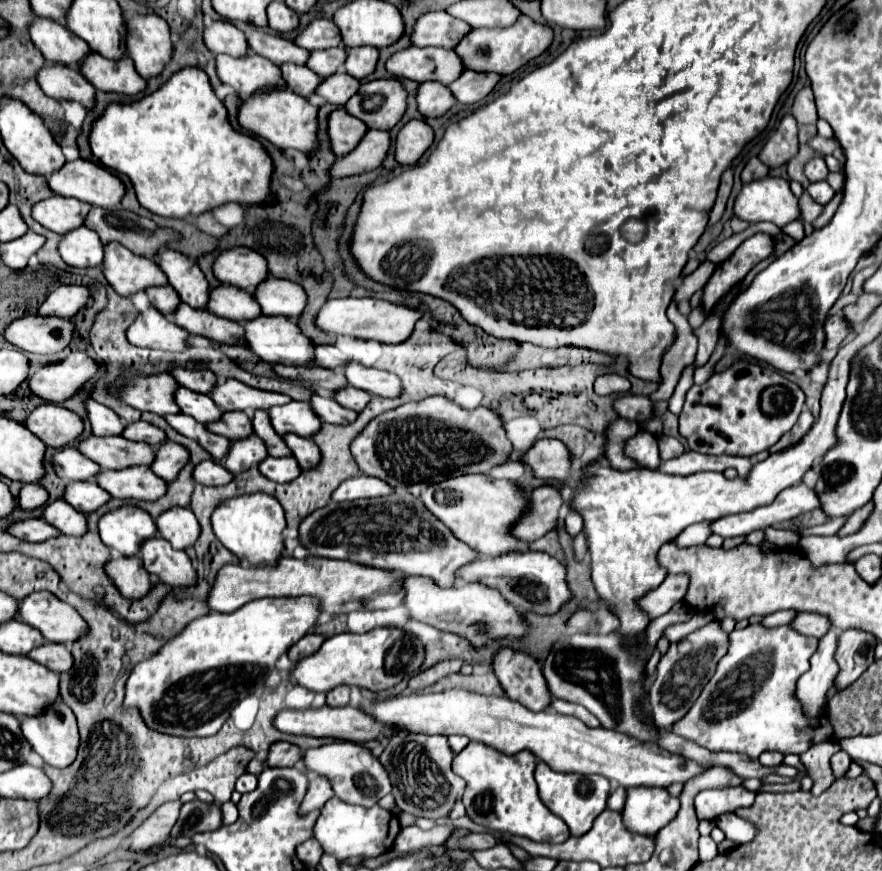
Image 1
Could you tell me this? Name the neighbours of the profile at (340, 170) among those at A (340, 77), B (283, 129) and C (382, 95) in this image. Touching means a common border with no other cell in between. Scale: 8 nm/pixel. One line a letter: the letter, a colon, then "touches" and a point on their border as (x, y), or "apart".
A: apart
B: apart
C: touches (378, 129)

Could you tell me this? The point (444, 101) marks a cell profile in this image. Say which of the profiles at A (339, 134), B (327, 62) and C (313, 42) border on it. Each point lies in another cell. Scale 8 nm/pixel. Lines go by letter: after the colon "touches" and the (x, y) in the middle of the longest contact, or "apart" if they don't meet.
A: apart
B: apart
C: apart

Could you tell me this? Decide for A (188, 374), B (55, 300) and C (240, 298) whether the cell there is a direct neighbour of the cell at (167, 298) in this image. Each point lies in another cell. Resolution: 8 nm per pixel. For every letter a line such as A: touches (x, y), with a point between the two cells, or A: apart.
A: apart
B: apart
C: apart

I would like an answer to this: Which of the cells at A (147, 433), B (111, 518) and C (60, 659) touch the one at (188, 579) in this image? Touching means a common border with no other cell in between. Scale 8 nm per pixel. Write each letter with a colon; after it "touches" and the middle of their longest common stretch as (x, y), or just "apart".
A: apart
B: touches (144, 541)
C: apart

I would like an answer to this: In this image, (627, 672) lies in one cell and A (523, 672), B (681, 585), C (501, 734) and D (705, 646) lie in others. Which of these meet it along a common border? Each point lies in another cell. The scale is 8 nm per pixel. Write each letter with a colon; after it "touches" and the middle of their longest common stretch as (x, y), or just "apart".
A: touches (546, 681)
B: touches (668, 611)
C: touches (627, 734)
D: touches (653, 722)

